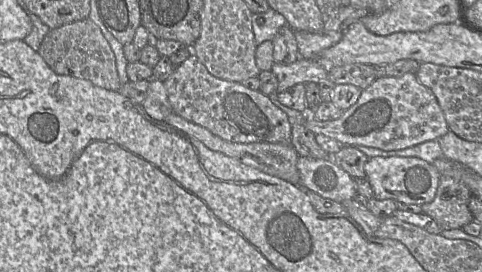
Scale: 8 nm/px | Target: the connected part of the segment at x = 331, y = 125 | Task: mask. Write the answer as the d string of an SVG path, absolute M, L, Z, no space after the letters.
M416 74L378 77L362 90L360 97L342 116L335 120L320 121L310 113L303 121L315 135L323 134L337 140L341 146L367 146L385 151L400 150L420 143L438 140L448 131L443 111L434 93L421 84Z

